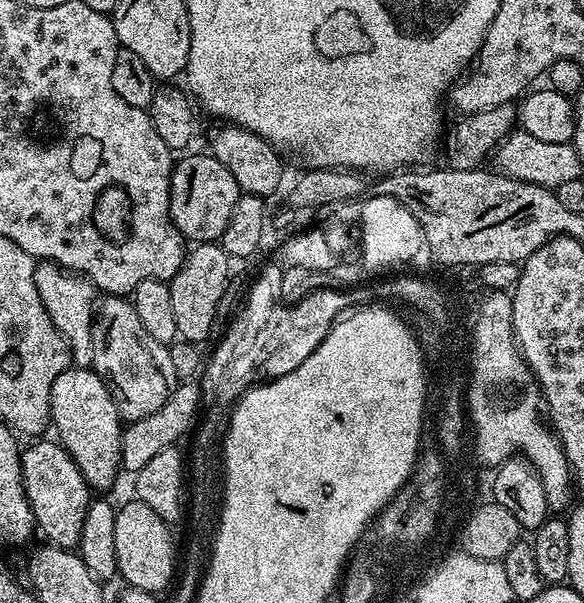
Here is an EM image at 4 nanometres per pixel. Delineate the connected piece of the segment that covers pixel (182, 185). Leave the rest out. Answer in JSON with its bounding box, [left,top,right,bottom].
[173,155,243,242]

